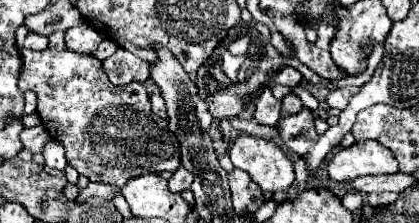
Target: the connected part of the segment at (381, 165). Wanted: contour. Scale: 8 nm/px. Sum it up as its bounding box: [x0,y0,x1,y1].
[326,141,398,181]

